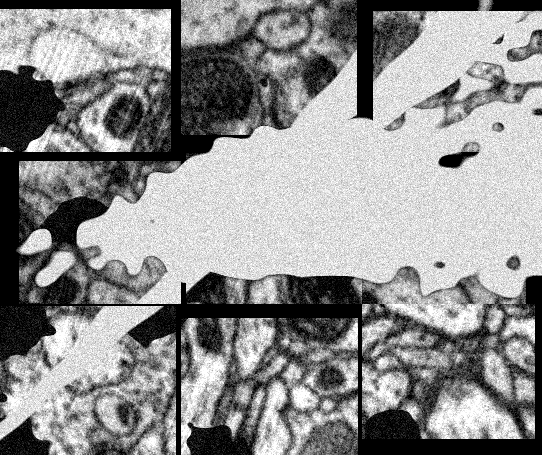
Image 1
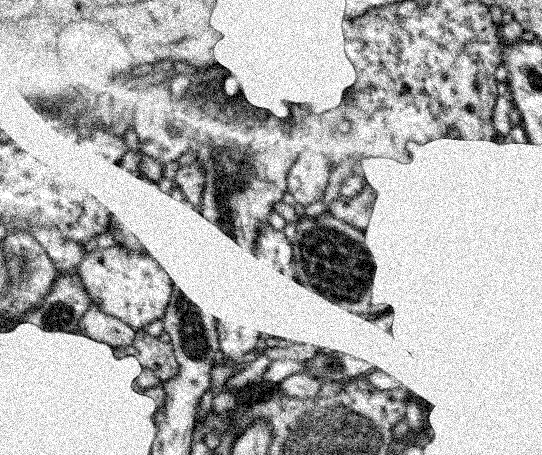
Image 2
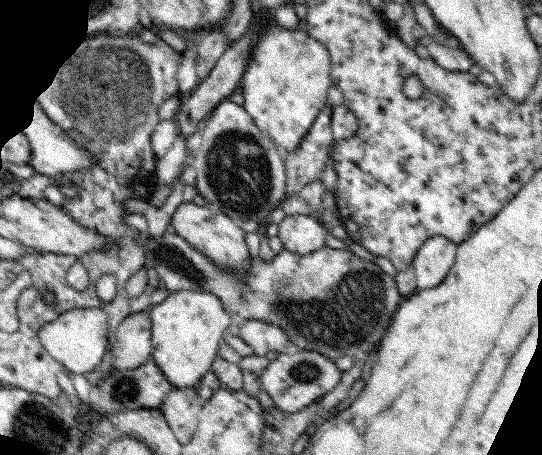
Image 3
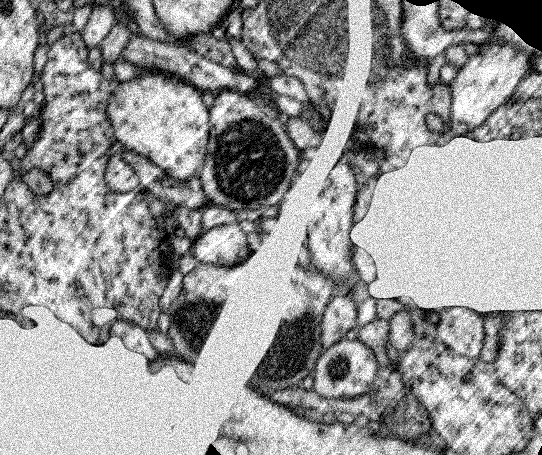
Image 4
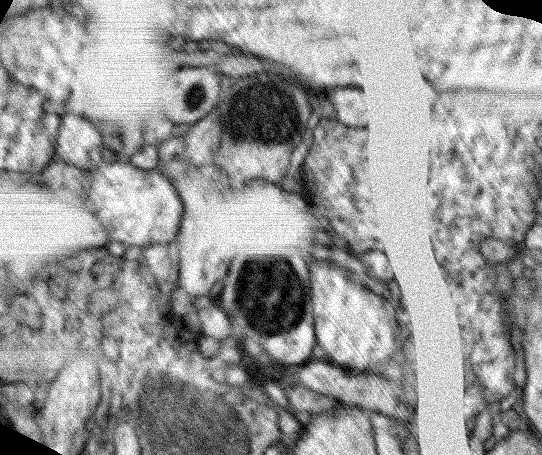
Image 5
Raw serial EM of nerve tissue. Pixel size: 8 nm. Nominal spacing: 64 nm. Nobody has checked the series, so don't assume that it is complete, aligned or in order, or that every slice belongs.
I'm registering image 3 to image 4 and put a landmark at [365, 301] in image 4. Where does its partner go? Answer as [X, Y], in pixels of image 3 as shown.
[239, 338]

